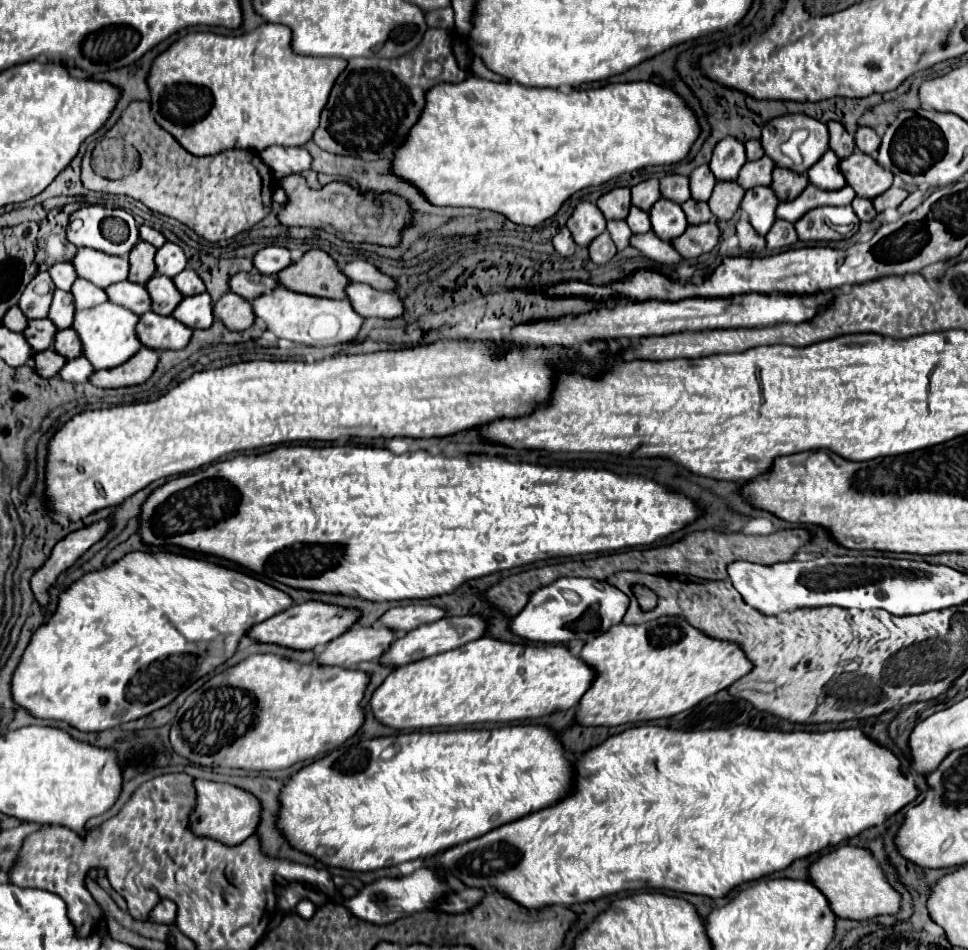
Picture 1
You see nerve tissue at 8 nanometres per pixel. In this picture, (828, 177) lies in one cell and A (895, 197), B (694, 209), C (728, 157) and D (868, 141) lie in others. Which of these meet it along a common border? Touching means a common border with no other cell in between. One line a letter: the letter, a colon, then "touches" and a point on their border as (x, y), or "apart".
A: apart
B: apart
C: apart
D: apart

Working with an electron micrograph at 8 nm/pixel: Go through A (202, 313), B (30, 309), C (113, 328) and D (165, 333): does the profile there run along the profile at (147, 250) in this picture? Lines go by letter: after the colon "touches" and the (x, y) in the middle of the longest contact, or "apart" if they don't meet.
A: apart
B: apart
C: apart
D: apart

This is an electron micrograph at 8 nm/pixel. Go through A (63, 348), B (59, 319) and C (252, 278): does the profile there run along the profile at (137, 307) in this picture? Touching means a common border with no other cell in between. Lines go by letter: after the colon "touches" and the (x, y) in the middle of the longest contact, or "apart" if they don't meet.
A: apart
B: apart
C: apart

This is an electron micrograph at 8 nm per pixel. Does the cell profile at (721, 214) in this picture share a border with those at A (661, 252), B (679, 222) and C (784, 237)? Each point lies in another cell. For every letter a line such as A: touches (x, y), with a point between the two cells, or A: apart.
A: apart
B: apart
C: apart

